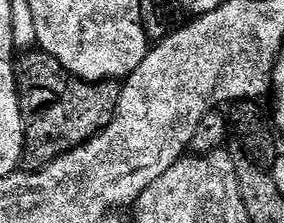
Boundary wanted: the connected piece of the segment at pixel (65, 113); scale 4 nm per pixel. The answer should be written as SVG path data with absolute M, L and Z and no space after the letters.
M39 48L21 53L16 62L16 90L20 94L20 111L24 117L23 165L28 170L40 170L58 160L58 156L89 142L95 134L101 134L114 120L120 99L120 87L121 83L116 80L87 82L75 78L70 71L62 68L62 64L58 64L58 60L54 60L54 56Z

